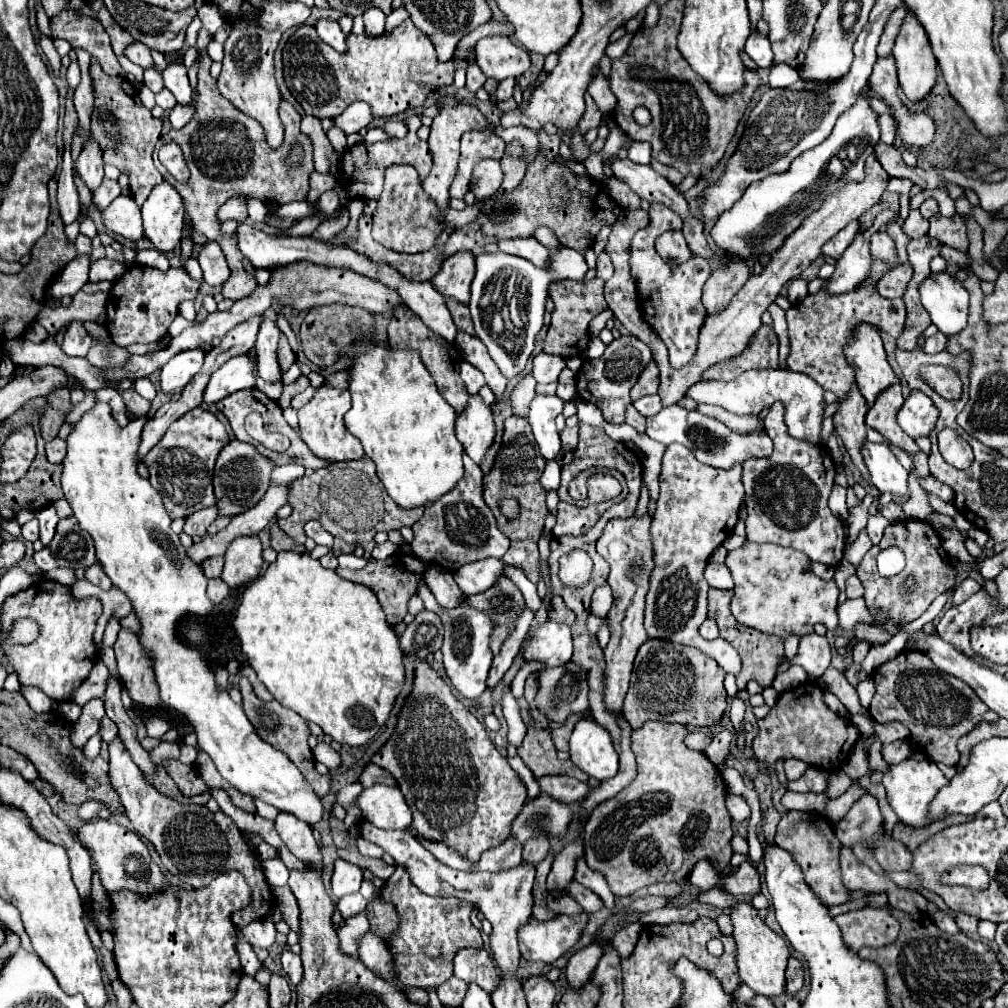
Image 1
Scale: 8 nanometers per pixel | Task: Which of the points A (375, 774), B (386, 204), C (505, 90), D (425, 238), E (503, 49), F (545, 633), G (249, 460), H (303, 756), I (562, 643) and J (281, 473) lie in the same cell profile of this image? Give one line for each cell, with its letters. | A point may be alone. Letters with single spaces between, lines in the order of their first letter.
A
B D
C
E
F I
G
H
J

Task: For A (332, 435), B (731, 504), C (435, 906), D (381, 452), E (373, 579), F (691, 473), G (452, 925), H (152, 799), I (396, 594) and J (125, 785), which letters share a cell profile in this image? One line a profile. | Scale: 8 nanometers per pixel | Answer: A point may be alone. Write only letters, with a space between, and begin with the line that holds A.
A
B F
C G
D
E I
H J

